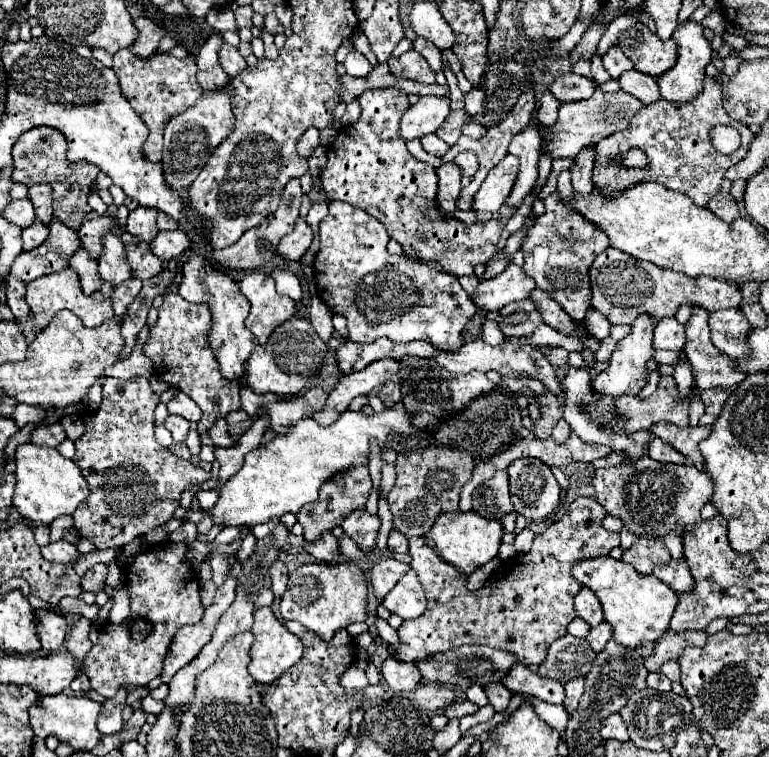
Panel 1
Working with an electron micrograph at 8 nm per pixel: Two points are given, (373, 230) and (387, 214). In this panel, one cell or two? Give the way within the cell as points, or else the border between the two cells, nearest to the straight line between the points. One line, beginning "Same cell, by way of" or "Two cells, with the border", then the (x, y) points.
Two cells, with the border (328, 201), (341, 200), (365, 210), (384, 225), (390, 238)

